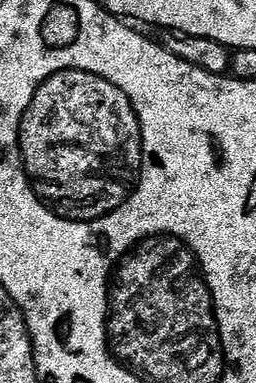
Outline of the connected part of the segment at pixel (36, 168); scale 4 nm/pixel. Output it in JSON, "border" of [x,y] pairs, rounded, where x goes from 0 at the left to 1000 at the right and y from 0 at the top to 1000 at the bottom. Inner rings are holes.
{"border":[[[250,180],[191,201],[121,258],[82,313],[82,415],[148,514],[270,577],[379,577],[449,551],[551,460],[551,334],[520,272],[465,227],[320,180]]]}

